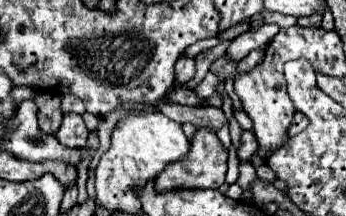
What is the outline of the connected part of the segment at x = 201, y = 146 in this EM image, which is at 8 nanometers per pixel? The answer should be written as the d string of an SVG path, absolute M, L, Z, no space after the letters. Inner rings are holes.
M197 129L195 137L191 139L191 153L175 165L163 169L163 173L155 179L155 191L173 191L173 189L219 189L225 183L227 173L227 151L219 143L217 135L209 129Z

